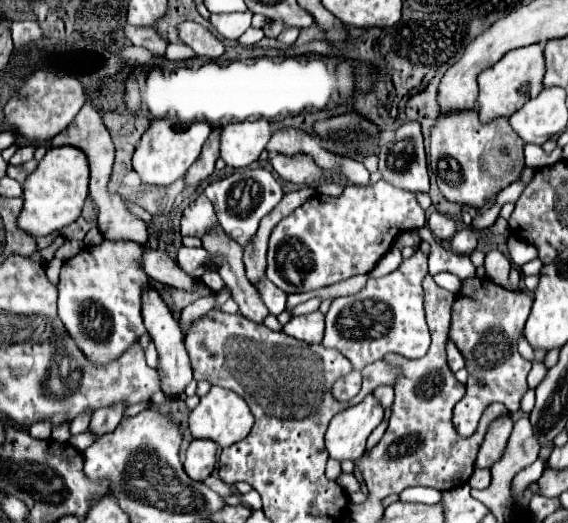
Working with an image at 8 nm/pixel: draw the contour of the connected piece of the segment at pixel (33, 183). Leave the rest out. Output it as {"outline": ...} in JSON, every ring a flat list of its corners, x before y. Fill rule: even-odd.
{"outline":[[66,145,50,147,36,171,24,181,24,209,18,217,18,227,34,237,42,237,74,223,88,197,88,179,90,167,84,151]]}

